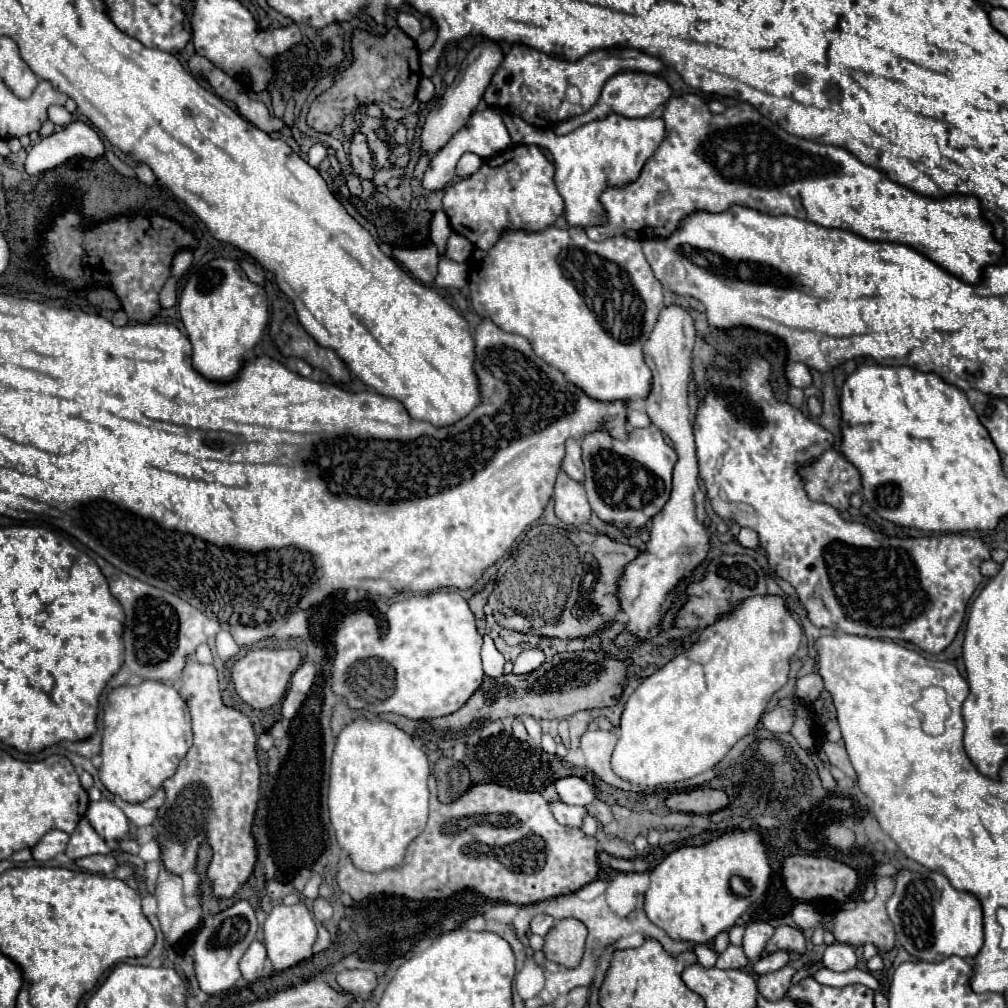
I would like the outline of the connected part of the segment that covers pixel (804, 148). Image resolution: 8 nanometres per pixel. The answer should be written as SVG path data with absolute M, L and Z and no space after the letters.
M681 94L667 102L663 120L667 120L665 138L657 152L645 162L639 178L627 186L609 186L601 194L599 200L605 212L605 222L585 228L591 240L601 242L611 236L627 236L635 240L655 236L667 238L677 230L679 220L693 210L723 212L729 204L741 204L773 216L787 214L823 228L849 230L871 242L911 246L967 284L979 284L983 270L997 264L1003 256L1003 246L993 236L993 226L981 214L981 204L975 196L955 194L933 200L915 194L913 190L889 180L885 172L865 166L845 148L825 146L787 134L781 126L761 116L751 104L741 102L727 108L723 114L711 114L707 102L699 94Z

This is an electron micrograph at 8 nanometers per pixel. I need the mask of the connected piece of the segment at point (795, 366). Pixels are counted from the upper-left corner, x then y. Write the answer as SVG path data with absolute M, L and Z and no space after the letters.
M787 362L785 376L787 376L789 384L793 384L797 388L805 388L811 384L811 374L803 362Z

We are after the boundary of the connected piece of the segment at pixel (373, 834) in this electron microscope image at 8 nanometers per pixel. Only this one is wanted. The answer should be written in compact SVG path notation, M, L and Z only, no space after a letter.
M361 716L339 732L331 758L329 814L339 846L359 870L383 872L401 864L409 842L427 824L427 778L427 754L395 724Z

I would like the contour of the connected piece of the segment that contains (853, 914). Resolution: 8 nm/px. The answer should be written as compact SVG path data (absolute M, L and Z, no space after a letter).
M883 876L883 878L877 880L877 894L875 894L875 898L871 902L865 902L863 898L857 898L853 910L837 912L835 928L833 928L835 940L837 942L845 942L845 944L865 944L865 942L871 942L871 944L875 944L883 952L891 950L895 946L895 932L893 932L893 922L887 916L885 902L893 894L893 890L895 890L895 880L891 876Z

